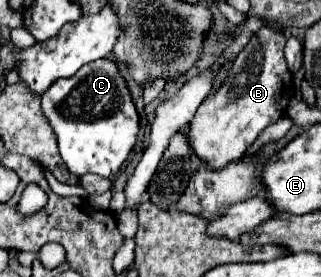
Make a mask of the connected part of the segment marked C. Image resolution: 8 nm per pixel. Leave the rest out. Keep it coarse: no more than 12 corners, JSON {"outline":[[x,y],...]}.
{"outline":[[118,63],[52,83],[42,111],[66,167],[108,179],[138,141]]}

